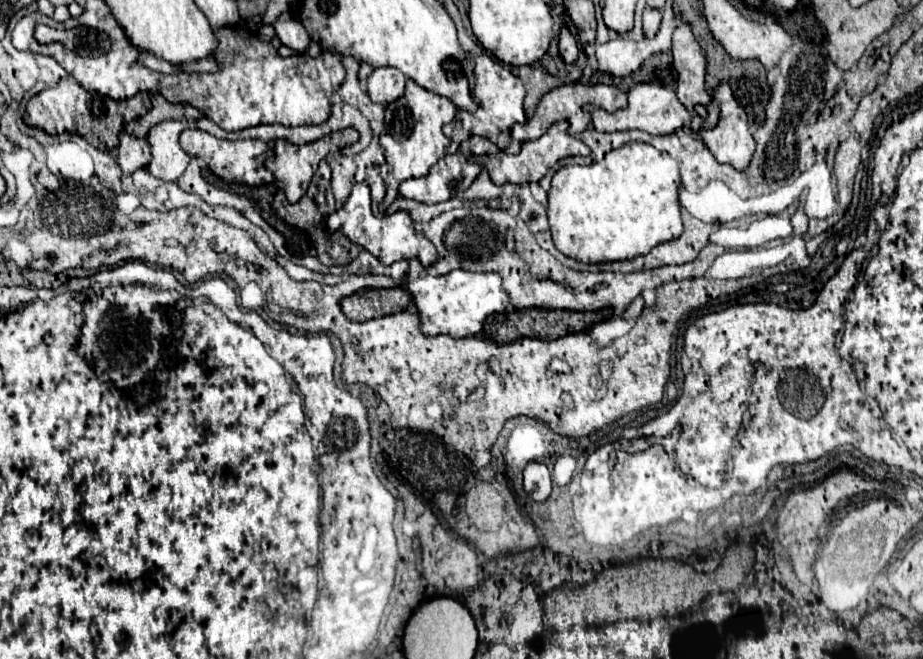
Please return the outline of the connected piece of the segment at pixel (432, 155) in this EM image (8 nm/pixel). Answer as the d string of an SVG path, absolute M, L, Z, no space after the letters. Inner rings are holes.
M408 80L404 96L386 106L384 132L380 136L380 144L386 152L386 164L382 166L384 184L398 186L402 180L426 176L434 162L446 154L446 146L450 146L450 138L446 138L442 128L450 124L454 116L456 106L448 98L428 92L416 82Z

